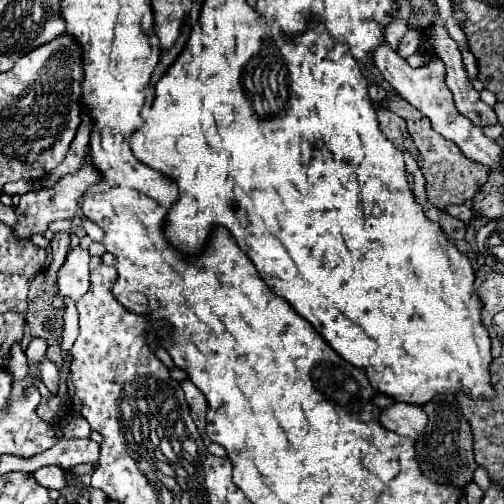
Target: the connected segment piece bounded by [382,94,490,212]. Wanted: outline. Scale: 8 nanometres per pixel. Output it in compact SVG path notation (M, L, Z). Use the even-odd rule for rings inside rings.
M392 94L386 100L382 100L382 106L390 108L398 116L402 116L406 120L406 124L408 124L408 130L410 130L410 134L414 138L414 144L416 144L416 148L420 150L420 156L422 156L420 170L422 170L422 174L426 178L426 194L428 194L430 204L434 204L438 210L444 212L448 204L470 202L478 194L478 188L482 188L482 184L486 182L490 168L486 168L484 164L478 164L474 160L468 160L462 154L462 150L458 150L458 146L454 142L440 136L430 126L430 120L424 114L420 114L416 108L406 106L406 102L398 94ZM480 172L482 172L482 178L466 178L466 176L480 176Z

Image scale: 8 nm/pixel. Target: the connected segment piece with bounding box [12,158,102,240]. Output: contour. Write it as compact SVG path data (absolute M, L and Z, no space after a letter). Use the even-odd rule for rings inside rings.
M86 158L84 166L78 172L74 172L70 176L64 176L64 180L58 180L58 184L54 184L50 188L30 190L24 196L20 196L18 206L14 206L16 224L12 226L12 232L14 232L16 240L30 240L34 234L44 234L48 230L48 224L54 222L54 220L64 220L64 218L72 220L76 216L76 210L80 208L82 196L98 180L102 180L102 174L94 168L94 164L90 164L90 158Z

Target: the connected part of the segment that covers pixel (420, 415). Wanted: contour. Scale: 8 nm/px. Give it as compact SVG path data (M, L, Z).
M398 402L380 414L380 422L384 428L398 432L400 436L410 436L414 440L418 440L418 436L422 436L426 430L426 414L422 406L416 404Z

